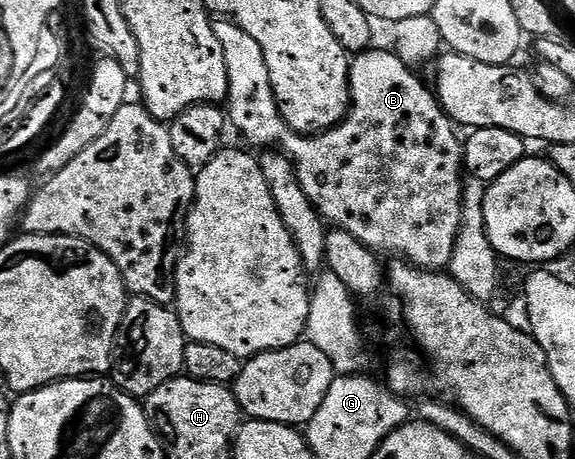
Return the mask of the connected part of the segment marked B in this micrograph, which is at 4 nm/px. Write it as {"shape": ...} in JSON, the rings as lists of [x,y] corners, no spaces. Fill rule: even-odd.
{"shape":[[[218,18],[213,21],[214,33],[220,41],[220,46],[224,50],[224,66],[228,66],[228,94],[224,101],[224,111],[228,117],[228,124],[231,129],[235,128],[254,150],[277,150],[291,160],[294,164],[296,174],[300,178],[300,186],[304,186],[304,194],[316,206],[316,210],[322,215],[327,225],[335,228],[342,228],[352,238],[364,242],[364,246],[375,254],[383,257],[394,256],[395,261],[405,262],[415,268],[423,270],[446,270],[450,267],[450,259],[453,256],[453,247],[456,246],[457,234],[461,226],[461,204],[462,186],[464,179],[464,144],[454,131],[456,125],[447,116],[444,109],[438,104],[437,95],[429,87],[422,85],[422,80],[418,77],[419,73],[413,68],[409,68],[400,60],[393,50],[387,52],[374,52],[367,50],[359,52],[350,62],[350,110],[337,126],[330,131],[321,133],[317,136],[302,136],[298,132],[293,132],[282,120],[282,115],[278,112],[278,105],[274,103],[274,91],[272,82],[268,78],[268,62],[264,62],[264,50],[252,39],[250,35],[240,30],[232,20]]]}

